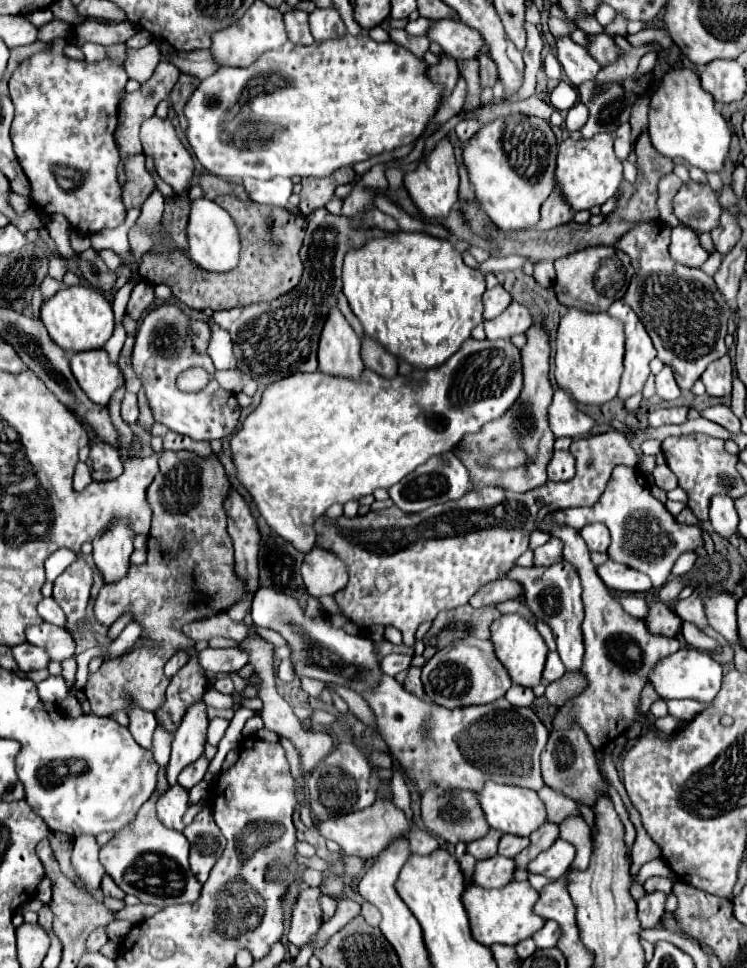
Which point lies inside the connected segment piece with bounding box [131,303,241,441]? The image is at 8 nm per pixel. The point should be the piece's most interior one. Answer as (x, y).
(163, 345)

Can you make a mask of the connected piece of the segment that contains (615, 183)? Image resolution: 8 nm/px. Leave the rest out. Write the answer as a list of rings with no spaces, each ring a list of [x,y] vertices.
[[[599,133],[591,139],[565,139],[559,145],[557,155],[557,189],[563,191],[565,199],[573,207],[573,211],[591,209],[595,205],[603,205],[607,199],[615,197],[621,181],[623,181],[623,163],[613,153],[613,133]]]

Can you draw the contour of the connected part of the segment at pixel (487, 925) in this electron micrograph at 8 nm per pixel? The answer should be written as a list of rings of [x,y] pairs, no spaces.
[[[511,881],[499,889],[483,889],[479,885],[469,885],[463,893],[463,905],[469,913],[473,937],[487,947],[495,943],[517,945],[519,941],[531,937],[545,923],[545,919],[533,913],[533,905],[537,899],[539,893],[529,885],[529,881]]]

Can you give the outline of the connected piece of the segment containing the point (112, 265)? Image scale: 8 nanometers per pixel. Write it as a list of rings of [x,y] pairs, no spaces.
[[[97,251],[97,255],[103,259],[103,263],[111,269],[111,271],[117,271],[121,267],[121,259],[113,253],[113,251]]]

